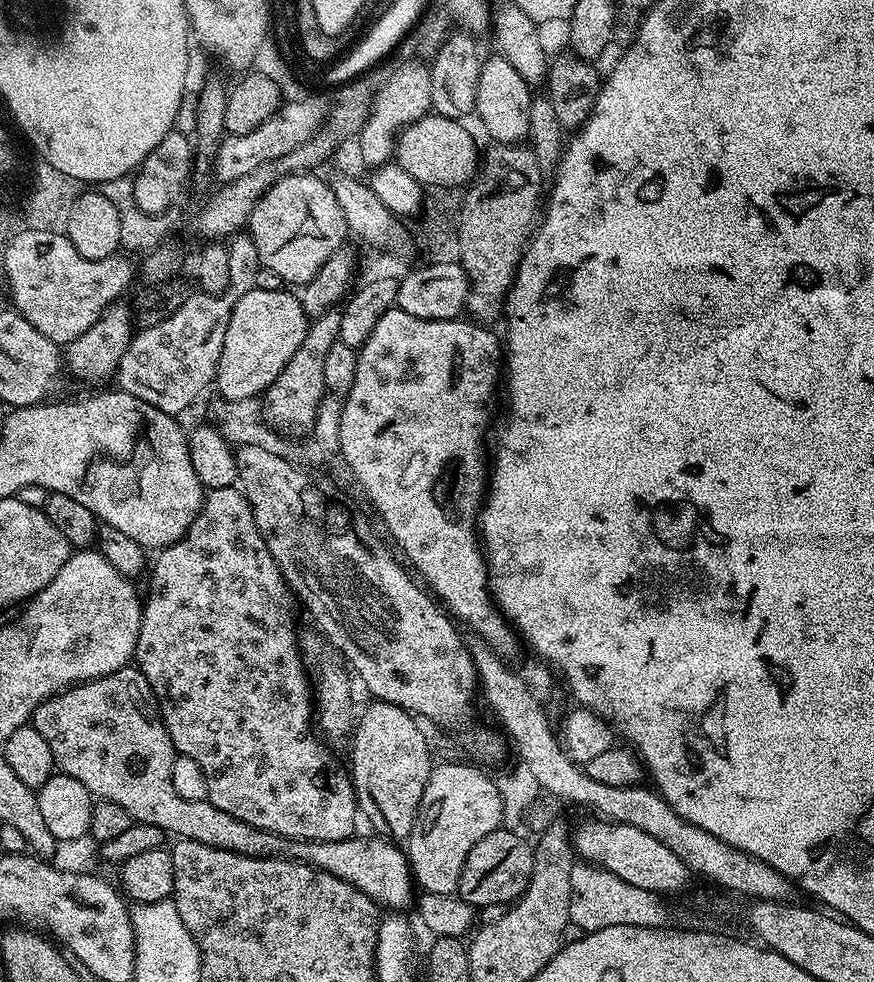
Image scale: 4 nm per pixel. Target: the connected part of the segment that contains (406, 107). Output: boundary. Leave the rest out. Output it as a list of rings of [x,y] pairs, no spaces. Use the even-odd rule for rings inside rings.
[[[408,60],[400,64],[380,84],[376,97],[370,100],[368,117],[358,133],[362,146],[362,162],[369,168],[381,168],[393,159],[397,136],[411,123],[432,112],[430,74],[427,63]]]

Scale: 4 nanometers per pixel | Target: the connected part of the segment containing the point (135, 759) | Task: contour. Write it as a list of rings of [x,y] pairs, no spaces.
[[[129,666],[120,668],[114,674],[106,674],[97,680],[88,680],[84,684],[78,684],[75,688],[67,688],[66,691],[51,696],[46,702],[42,702],[36,708],[30,721],[31,727],[38,730],[38,734],[42,734],[42,738],[46,738],[46,742],[50,745],[50,754],[54,754],[54,762],[56,768],[61,773],[70,778],[78,778],[78,782],[82,782],[82,786],[86,786],[86,790],[91,792],[96,800],[109,800],[118,806],[122,806],[122,810],[126,810],[126,814],[130,814],[133,821],[138,824],[149,824],[150,826],[158,826],[169,837],[179,838],[182,840],[193,840],[194,842],[202,842],[206,846],[214,846],[221,848],[227,852],[243,852],[245,854],[263,854],[269,858],[287,858],[290,860],[299,860],[301,864],[311,864],[314,868],[320,868],[324,872],[332,872],[338,878],[342,878],[346,882],[350,882],[358,890],[362,890],[362,894],[366,894],[369,898],[376,901],[377,905],[387,907],[392,910],[402,910],[413,903],[414,892],[412,896],[412,888],[414,889],[414,880],[411,875],[411,865],[408,863],[408,857],[405,851],[398,847],[393,841],[383,838],[371,838],[372,840],[356,840],[357,838],[349,838],[347,840],[290,840],[287,836],[279,836],[276,832],[267,832],[261,828],[250,826],[246,822],[242,822],[238,818],[234,818],[230,814],[226,814],[226,810],[218,810],[218,806],[214,806],[207,800],[187,800],[182,798],[182,794],[178,794],[178,790],[174,790],[172,785],[172,764],[177,758],[177,751],[172,747],[172,739],[166,730],[164,721],[161,720],[156,703],[156,695],[150,690],[150,686],[146,682],[146,678],[140,672],[139,668]]]

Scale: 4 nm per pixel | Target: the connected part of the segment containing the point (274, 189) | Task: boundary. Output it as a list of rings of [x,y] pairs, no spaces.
[[[307,171],[294,172],[274,181],[262,194],[262,198],[258,198],[248,215],[246,232],[252,237],[254,250],[258,250],[261,268],[274,270],[274,274],[278,274],[278,278],[282,278],[288,286],[303,286],[310,282],[310,278],[314,278],[314,274],[322,270],[322,262],[326,262],[326,258],[330,258],[334,250],[345,247],[347,240],[344,239],[349,239],[350,236],[346,218],[338,206],[334,191],[325,181],[320,181],[315,174]]]

